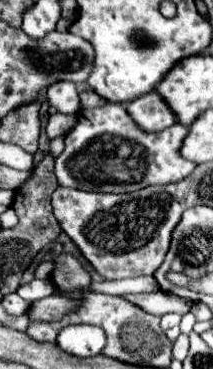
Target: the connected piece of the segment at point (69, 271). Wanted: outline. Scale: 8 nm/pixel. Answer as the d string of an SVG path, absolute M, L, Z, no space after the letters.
M61 253L55 261L55 271L51 275L51 279L55 281L55 285L61 289L61 285L65 289L85 289L89 287L91 283L91 277L89 273L81 267L81 263L71 257L71 255L65 255Z

